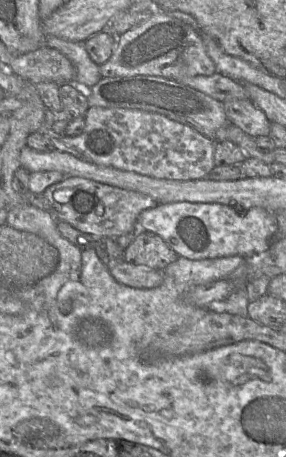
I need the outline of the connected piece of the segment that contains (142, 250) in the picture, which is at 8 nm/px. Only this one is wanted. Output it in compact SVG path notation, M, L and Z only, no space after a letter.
M143 230L124 250L123 260L138 267L164 270L179 255L156 233Z

